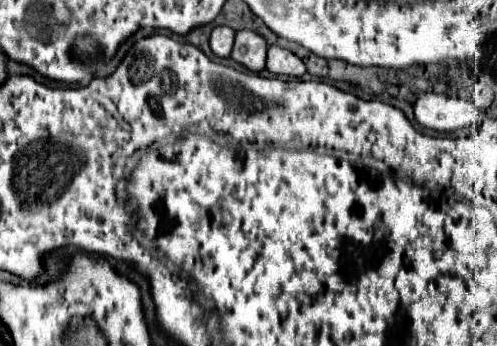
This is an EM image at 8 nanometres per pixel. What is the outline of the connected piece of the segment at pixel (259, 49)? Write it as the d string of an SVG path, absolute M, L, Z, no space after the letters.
M237 31L235 47L231 51L231 59L245 65L251 71L261 71L265 67L267 43L261 35L253 31Z

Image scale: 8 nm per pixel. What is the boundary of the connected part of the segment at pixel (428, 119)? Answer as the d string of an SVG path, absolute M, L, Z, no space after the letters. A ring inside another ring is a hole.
M435 93L421 95L415 101L413 111L417 123L433 131L463 129L469 127L477 117L477 109L471 101L461 97L435 95Z

